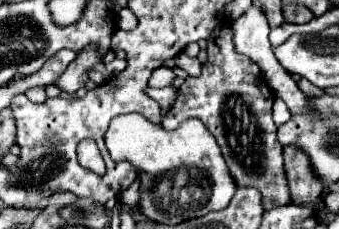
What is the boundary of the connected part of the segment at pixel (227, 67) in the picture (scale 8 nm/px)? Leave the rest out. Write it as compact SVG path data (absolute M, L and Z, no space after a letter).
M225 21L217 25L207 39L207 63L203 65L203 73L185 79L173 109L165 113L161 125L173 131L191 117L201 119L217 139L237 185L257 185L263 197L273 197L277 205L289 205L291 191L283 167L283 145L275 135L277 127L271 119L271 105L273 91L265 85L259 65L233 49L233 41L229 41L229 23Z

